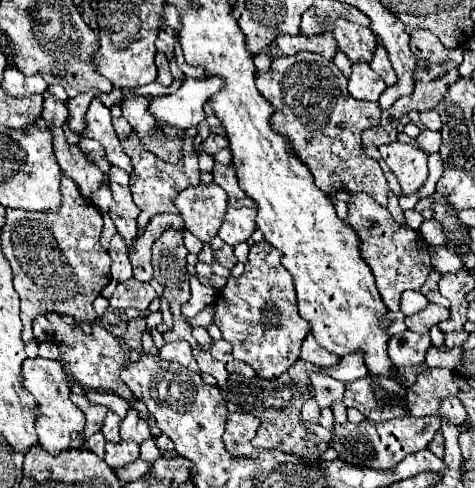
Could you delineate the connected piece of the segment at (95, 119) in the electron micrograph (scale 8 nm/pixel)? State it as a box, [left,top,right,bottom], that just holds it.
[83,97,131,173]

